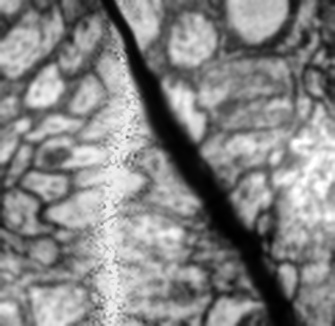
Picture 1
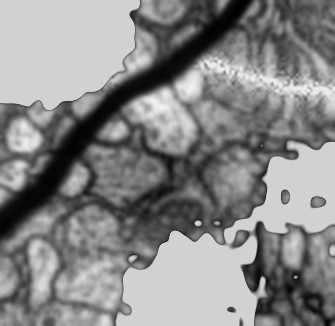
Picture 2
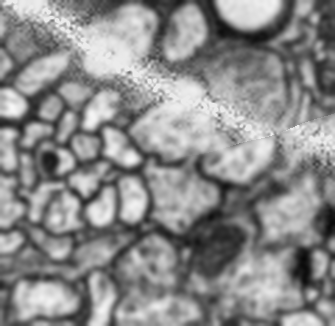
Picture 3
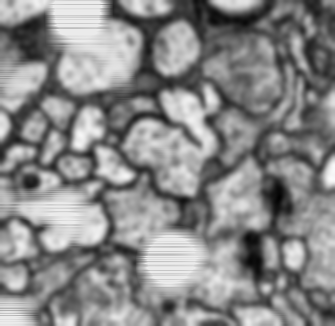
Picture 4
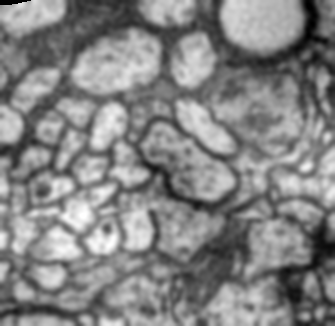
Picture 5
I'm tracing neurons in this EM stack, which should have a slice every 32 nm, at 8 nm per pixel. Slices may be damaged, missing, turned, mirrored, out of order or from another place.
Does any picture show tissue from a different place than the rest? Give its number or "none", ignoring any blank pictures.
none

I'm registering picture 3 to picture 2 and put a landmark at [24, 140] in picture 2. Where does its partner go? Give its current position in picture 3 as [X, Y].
[10, 104]

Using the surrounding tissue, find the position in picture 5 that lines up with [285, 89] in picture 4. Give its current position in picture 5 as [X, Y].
[304, 129]

